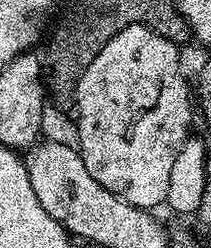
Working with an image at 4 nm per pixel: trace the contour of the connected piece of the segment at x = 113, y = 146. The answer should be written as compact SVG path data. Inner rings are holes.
M141 23L127 25L103 49L99 57L87 65L77 82L75 96L75 120L78 129L78 143L83 161L91 177L111 193L126 199L131 205L146 209L162 206L167 197L167 184L171 168L183 141L190 138L189 126L195 115L195 101L189 97L189 83L181 72L181 55L178 44L159 37L151 28Z

